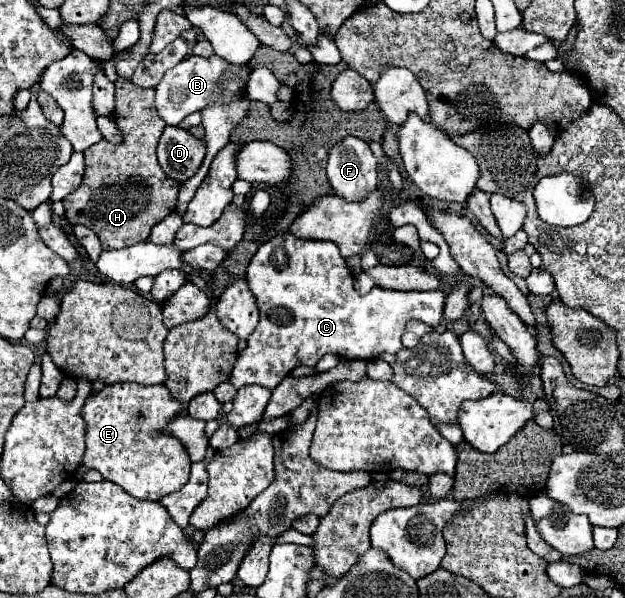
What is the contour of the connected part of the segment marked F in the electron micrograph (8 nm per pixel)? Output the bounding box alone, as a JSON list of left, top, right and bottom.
[327,137,377,201]

